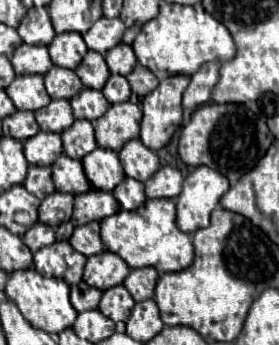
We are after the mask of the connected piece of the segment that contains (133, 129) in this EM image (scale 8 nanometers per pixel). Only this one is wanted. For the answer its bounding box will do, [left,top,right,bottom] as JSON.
[93,101,141,153]

